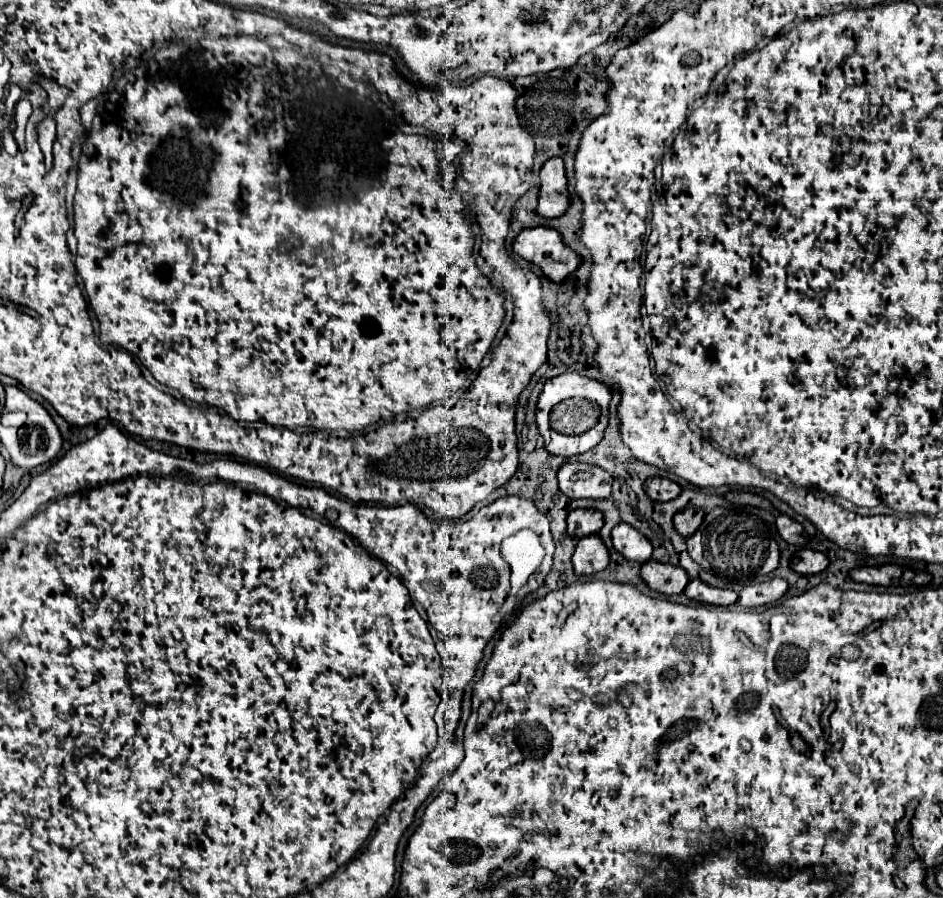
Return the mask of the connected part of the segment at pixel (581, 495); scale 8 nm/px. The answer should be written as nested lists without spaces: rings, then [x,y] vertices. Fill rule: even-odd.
[[[565,463],[559,473],[559,491],[569,499],[607,499],[611,495],[613,477],[593,465],[585,463]]]

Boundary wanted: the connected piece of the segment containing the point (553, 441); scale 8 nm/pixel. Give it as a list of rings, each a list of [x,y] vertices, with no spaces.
[[[571,371],[549,379],[535,407],[535,421],[545,441],[545,449],[551,455],[561,455],[565,459],[593,449],[603,439],[603,431],[607,427],[609,401],[611,401],[609,387],[581,373]]]

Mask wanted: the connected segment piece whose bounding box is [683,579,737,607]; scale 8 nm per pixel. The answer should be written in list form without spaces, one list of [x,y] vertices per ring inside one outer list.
[[[693,579],[687,583],[685,591],[683,591],[689,599],[693,601],[699,601],[699,603],[711,603],[711,605],[721,605],[721,607],[727,607],[727,605],[733,605],[737,601],[737,593],[735,591],[729,591],[729,589],[717,589],[717,587],[711,587],[699,579]]]

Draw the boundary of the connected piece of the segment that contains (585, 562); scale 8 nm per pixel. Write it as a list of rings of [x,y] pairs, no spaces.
[[[595,535],[579,539],[573,553],[573,567],[577,575],[595,575],[609,565],[609,553],[603,541]]]

